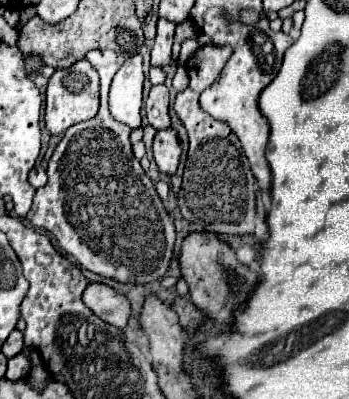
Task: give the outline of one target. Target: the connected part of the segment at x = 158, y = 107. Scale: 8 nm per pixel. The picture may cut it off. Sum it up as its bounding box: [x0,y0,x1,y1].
[146,84,170,130]

